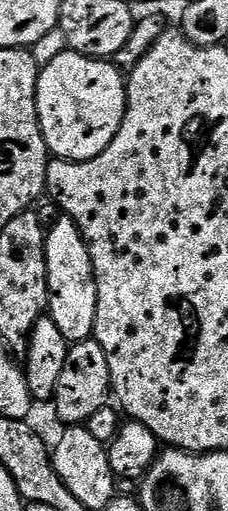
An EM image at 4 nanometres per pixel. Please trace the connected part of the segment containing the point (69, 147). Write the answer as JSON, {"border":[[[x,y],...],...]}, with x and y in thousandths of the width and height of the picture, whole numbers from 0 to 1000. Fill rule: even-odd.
{"border":[[[307,100],[175,133],[154,192],[211,301],[263,315],[386,315],[443,303],[513,264],[557,215],[544,145],[482,117]]]}

